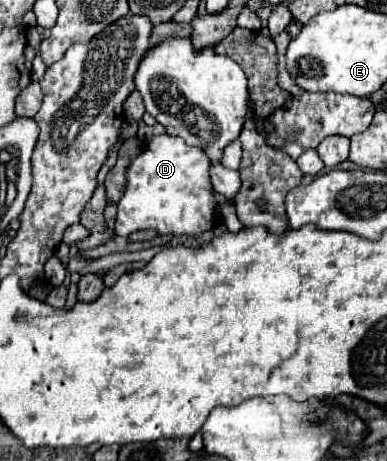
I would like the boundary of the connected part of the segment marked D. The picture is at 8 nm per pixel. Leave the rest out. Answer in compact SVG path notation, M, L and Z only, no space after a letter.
M164 133L148 139L126 167L124 193L116 203L116 233L128 237L136 231L154 229L160 235L200 239L202 233L214 229L218 201L210 181L210 165L212 161L200 147L188 147L180 137Z

